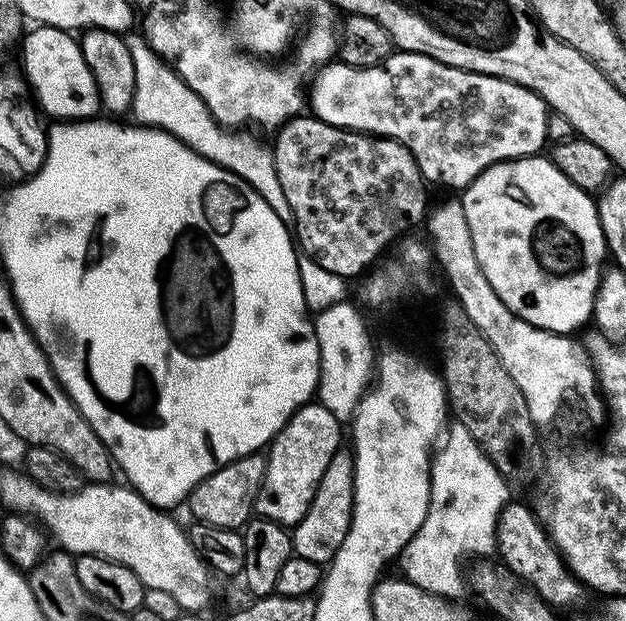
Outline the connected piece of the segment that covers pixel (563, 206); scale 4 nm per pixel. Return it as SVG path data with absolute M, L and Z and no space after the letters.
M524 157L485 169L465 188L461 198L477 261L497 297L505 301L514 315L555 335L571 335L592 318L595 294L605 270L603 262L608 262L609 252L596 200L588 192L569 181L550 158Z

